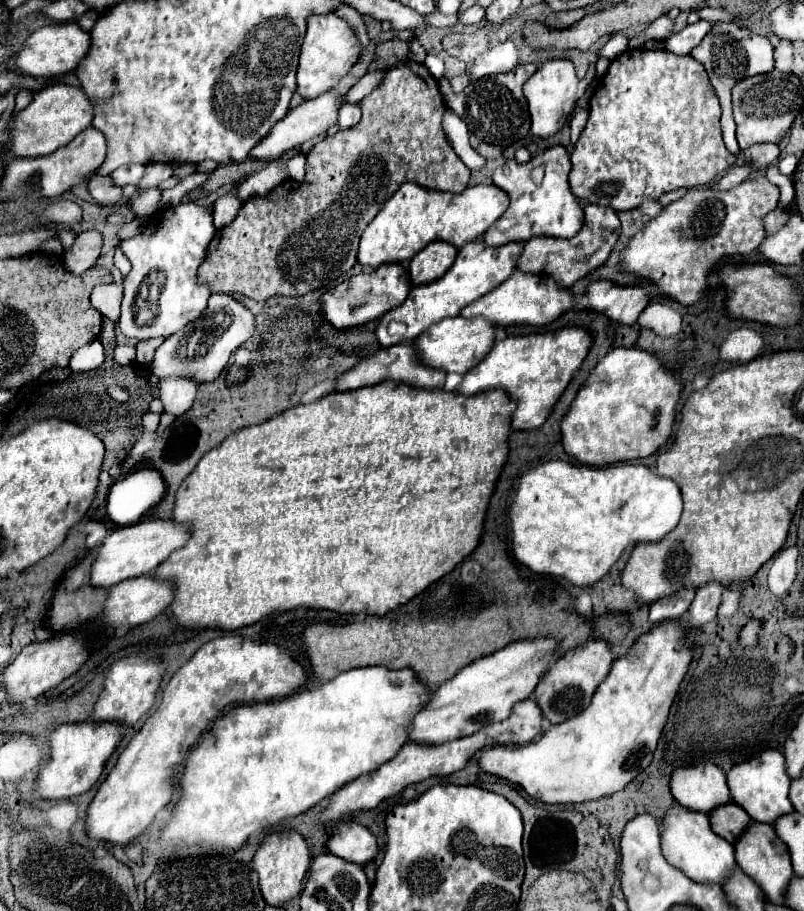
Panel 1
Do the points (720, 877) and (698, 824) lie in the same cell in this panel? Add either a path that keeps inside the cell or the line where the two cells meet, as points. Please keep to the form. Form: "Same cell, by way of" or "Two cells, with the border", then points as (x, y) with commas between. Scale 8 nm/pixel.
Same cell, by way of (699, 851)

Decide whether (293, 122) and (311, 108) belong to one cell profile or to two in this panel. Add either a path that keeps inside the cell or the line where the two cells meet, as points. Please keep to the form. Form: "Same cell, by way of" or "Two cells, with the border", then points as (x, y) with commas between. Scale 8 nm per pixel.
Same cell, by way of (302, 115)

